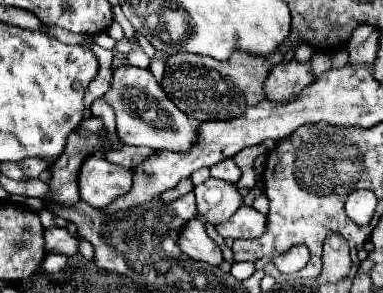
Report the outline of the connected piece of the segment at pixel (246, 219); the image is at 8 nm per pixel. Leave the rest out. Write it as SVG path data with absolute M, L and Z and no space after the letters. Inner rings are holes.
M241 205L229 221L215 229L223 239L253 239L265 231L265 215L249 205Z

